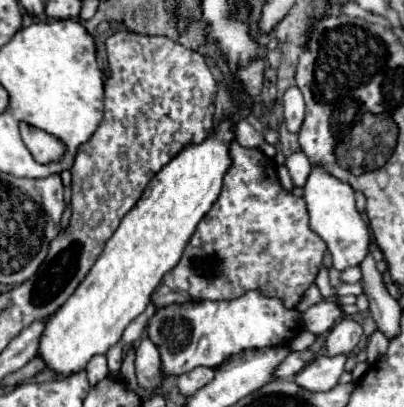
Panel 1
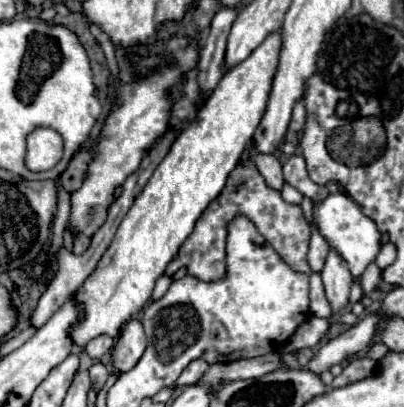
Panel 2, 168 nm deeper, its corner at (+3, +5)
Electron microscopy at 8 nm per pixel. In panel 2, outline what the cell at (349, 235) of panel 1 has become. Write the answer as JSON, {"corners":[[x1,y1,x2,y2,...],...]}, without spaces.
{"corners":[[333,192,329,196,325,196,319,202,313,202,313,220,321,232,321,236,327,240,327,244,349,264,349,270,353,278,359,278,363,274,363,270,367,268,367,264,371,264,381,248,381,234,375,226,375,222,371,222,371,218,367,218,361,208,353,202,353,198,349,194,343,192]]}

